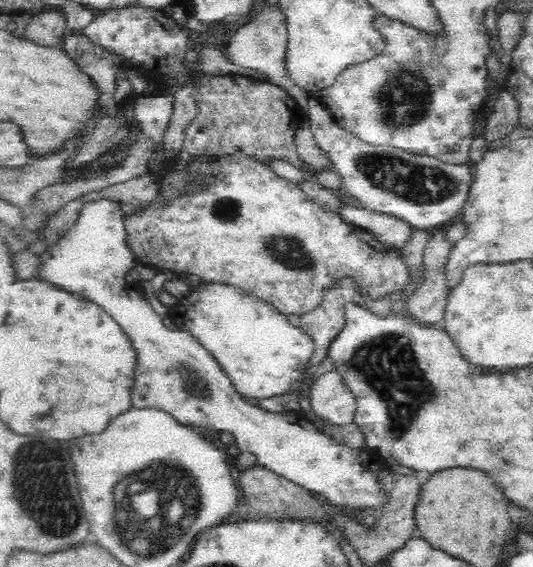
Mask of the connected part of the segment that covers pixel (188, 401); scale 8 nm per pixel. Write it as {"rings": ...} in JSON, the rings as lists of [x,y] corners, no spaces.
{"rings":[[[110,200],[88,201],[82,206],[79,218],[72,229],[69,229],[57,242],[52,243],[46,254],[40,255],[41,264],[37,277],[100,305],[124,330],[137,355],[135,382],[131,391],[132,407],[136,409],[156,407],[188,427],[204,425],[220,432],[226,430],[234,435],[241,452],[250,452],[257,458],[259,466],[270,469],[273,473],[308,489],[320,499],[357,516],[365,507],[378,511],[388,496],[384,494],[378,480],[378,475],[382,472],[380,469],[370,469],[372,465],[370,455],[364,455],[359,449],[338,443],[330,434],[314,426],[305,415],[296,415],[299,413],[296,410],[284,409],[272,413],[268,409],[244,401],[246,398],[234,389],[233,383],[224,373],[217,359],[196,337],[189,331],[172,330],[164,326],[161,316],[154,312],[140,291],[140,283],[134,281],[128,274],[137,266],[138,261],[126,242],[128,232],[125,230],[124,219],[125,214],[119,203]]]}

